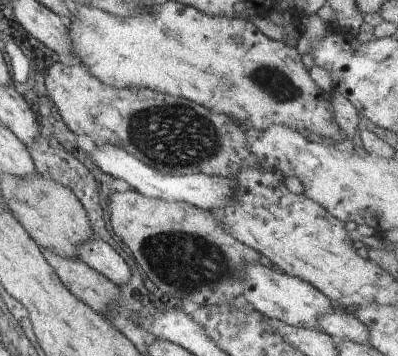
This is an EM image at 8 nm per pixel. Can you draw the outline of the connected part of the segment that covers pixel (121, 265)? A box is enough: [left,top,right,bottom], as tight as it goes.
[78,236,130,287]

